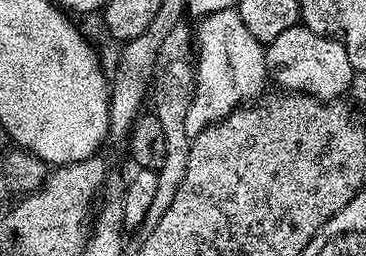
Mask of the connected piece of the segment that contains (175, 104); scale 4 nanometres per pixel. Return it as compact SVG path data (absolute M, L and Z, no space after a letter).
M179 24L167 32L163 45L155 56L155 72L151 83L151 113L163 124L163 137L167 143L167 160L163 160L163 168L159 168L159 192L155 192L151 208L147 208L145 226L152 228L158 220L171 208L171 200L175 200L175 192L179 192L179 184L183 184L183 172L187 172L187 156L191 135L187 132L187 108L191 108L191 100L197 83L197 64L195 61L195 34L185 24Z

